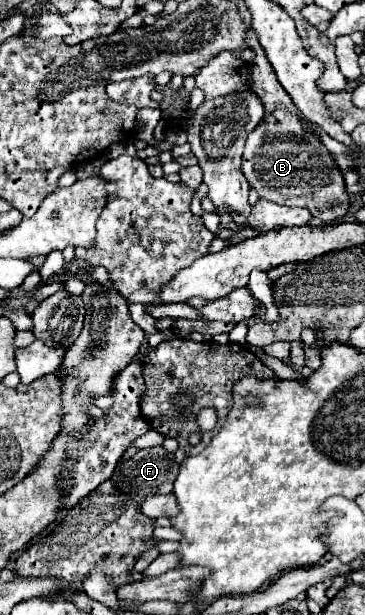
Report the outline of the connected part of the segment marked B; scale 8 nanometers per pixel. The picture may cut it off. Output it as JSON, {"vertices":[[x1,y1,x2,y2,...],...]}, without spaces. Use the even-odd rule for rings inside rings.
{"vertices":[[277,107,271,115,265,115,263,121,249,133,241,171,245,173,249,185,257,191,259,199,267,199,277,205,303,207,315,217,331,211,331,221,349,213,349,193,335,159,305,119,285,107]]}

